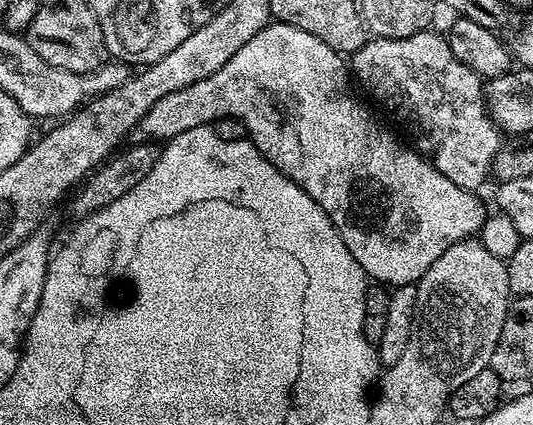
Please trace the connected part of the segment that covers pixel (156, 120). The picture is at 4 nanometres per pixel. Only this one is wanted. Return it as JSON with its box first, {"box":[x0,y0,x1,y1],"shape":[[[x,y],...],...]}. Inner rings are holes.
{"box":[131,23,487,287],"shape":[[[271,23],[263,31],[259,31],[259,35],[255,35],[255,39],[251,39],[246,45],[239,47],[239,51],[235,51],[235,55],[231,55],[231,59],[227,59],[227,63],[223,63],[223,67],[219,67],[219,71],[215,71],[215,75],[207,75],[207,79],[199,79],[199,83],[191,83],[191,87],[183,87],[183,91],[171,91],[171,95],[159,99],[159,103],[155,103],[155,107],[151,107],[151,111],[147,111],[147,115],[143,115],[143,119],[139,119],[131,137],[137,143],[148,141],[167,143],[175,135],[183,135],[183,131],[191,131],[200,125],[212,126],[217,123],[213,121],[221,121],[224,117],[234,117],[235,120],[241,121],[242,127],[249,132],[246,133],[248,140],[253,142],[265,159],[270,161],[276,169],[283,171],[283,175],[291,178],[299,188],[307,191],[307,195],[311,195],[311,199],[315,199],[315,203],[319,203],[319,207],[323,207],[323,211],[339,231],[347,251],[351,251],[351,255],[355,255],[355,263],[359,263],[359,267],[363,267],[366,278],[385,287],[416,285],[422,275],[431,267],[431,263],[435,263],[435,259],[439,259],[439,255],[443,255],[443,251],[447,251],[447,247],[451,247],[457,241],[480,234],[487,210],[485,210],[484,203],[477,198],[476,192],[463,190],[455,183],[451,183],[451,179],[447,179],[447,175],[434,169],[416,149],[408,144],[400,145],[391,130],[384,129],[375,118],[369,117],[368,111],[353,98],[353,93],[349,90],[349,81],[351,85],[351,73],[347,68],[346,58],[342,54],[336,53],[331,47],[327,47],[327,43],[323,43],[323,39],[315,39],[315,35],[294,25]]]}

